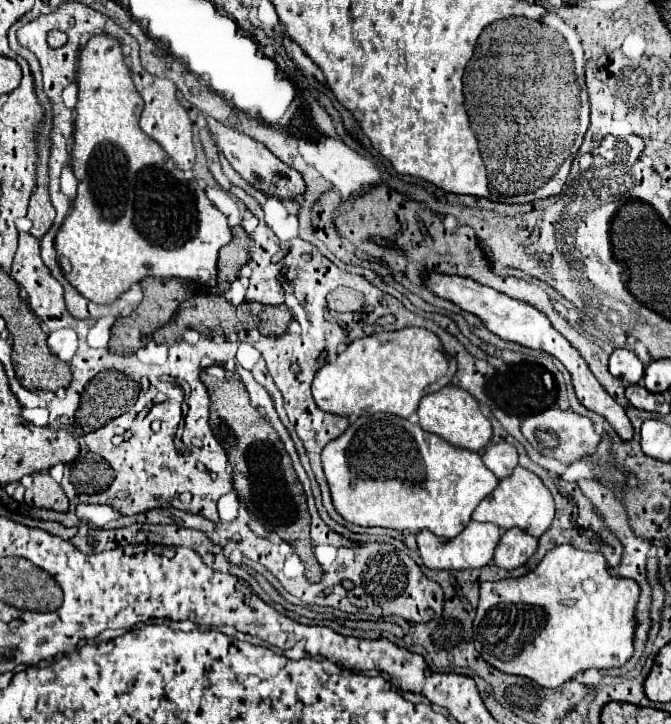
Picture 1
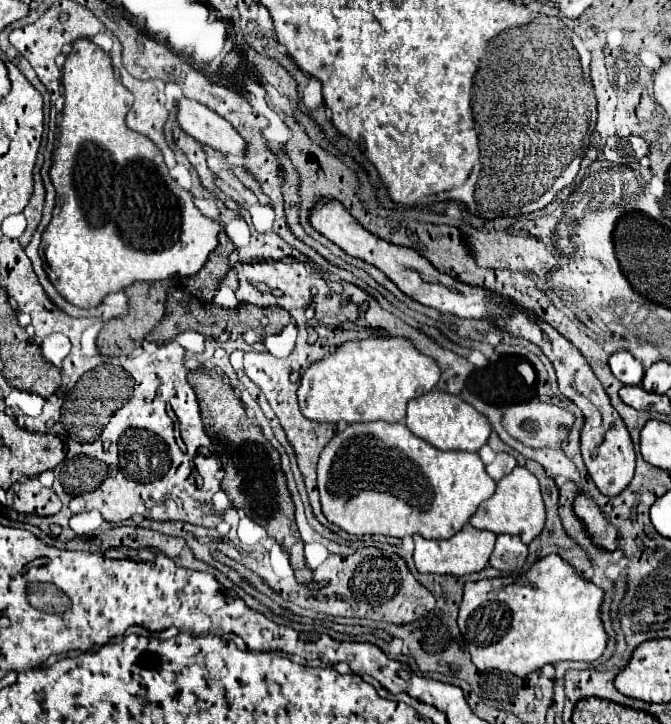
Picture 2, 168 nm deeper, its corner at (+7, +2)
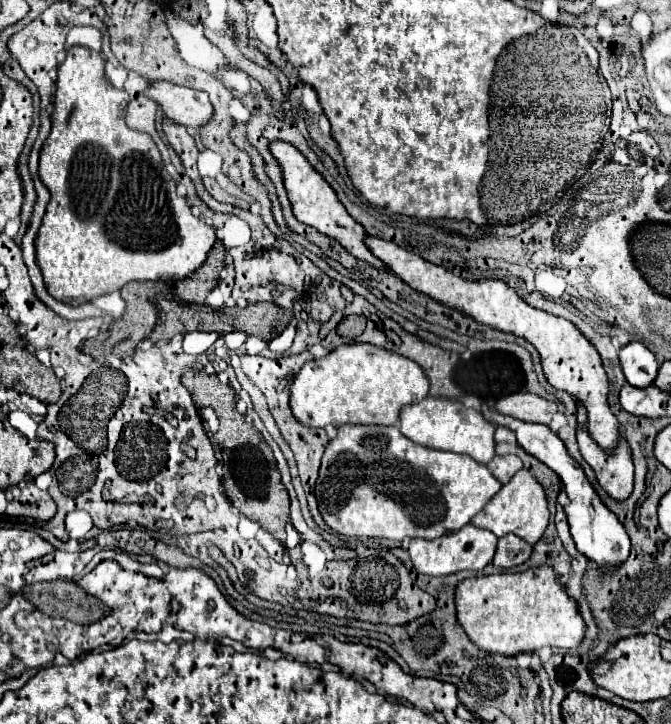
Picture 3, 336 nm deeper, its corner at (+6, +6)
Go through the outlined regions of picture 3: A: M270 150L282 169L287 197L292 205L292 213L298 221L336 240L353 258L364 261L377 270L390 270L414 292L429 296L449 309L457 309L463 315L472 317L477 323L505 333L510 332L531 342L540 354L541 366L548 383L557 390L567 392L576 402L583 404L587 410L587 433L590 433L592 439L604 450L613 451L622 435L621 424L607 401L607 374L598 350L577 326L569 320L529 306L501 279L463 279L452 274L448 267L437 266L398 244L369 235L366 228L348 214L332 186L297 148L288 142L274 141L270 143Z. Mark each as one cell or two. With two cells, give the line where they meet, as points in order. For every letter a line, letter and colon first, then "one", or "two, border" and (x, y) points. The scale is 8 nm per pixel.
A: two, border (368, 234), (365, 239), (367, 247), (389, 269)

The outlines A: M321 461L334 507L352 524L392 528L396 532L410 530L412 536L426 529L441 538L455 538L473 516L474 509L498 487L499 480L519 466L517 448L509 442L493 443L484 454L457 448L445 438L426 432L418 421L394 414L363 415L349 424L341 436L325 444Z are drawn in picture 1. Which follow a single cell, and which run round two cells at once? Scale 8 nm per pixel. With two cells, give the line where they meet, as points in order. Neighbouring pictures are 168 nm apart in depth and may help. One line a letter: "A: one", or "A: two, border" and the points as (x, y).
A: two, border (481, 455), (483, 463), (499, 479)

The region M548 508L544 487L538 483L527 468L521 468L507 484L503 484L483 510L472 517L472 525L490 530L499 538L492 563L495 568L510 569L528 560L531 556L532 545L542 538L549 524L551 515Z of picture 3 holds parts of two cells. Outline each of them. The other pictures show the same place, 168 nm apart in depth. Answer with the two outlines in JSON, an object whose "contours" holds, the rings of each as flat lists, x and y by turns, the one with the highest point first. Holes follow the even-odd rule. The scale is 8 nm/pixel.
{"contours":[[[521,468,507,482,503,484,499,492,490,499,478,514,472,517,471,524,493,532,501,538,507,534,516,534,523,538,527,544,534,545,542,538,546,526,549,524,547,496,544,487,530,474,527,468]],[[507,534,498,539,493,557,493,566,497,569,510,569,524,564,531,556,532,545,516,534]]]}

